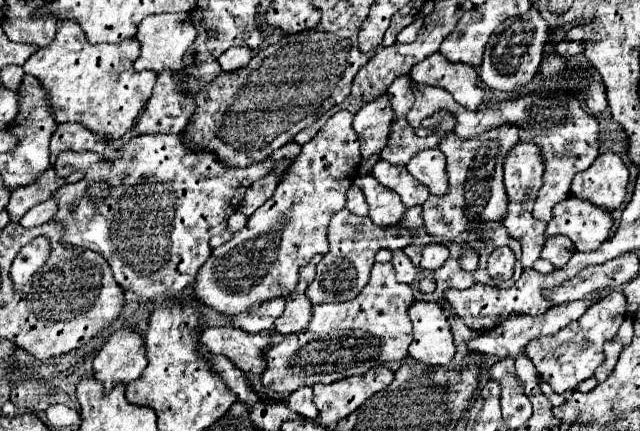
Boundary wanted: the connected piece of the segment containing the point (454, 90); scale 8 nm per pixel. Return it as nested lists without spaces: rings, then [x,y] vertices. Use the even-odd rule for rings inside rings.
[[[432,53],[422,63],[416,63],[410,77],[418,83],[436,85],[452,93],[452,97],[466,109],[478,109],[486,99],[476,85],[476,69],[466,63],[450,63],[442,53]]]

